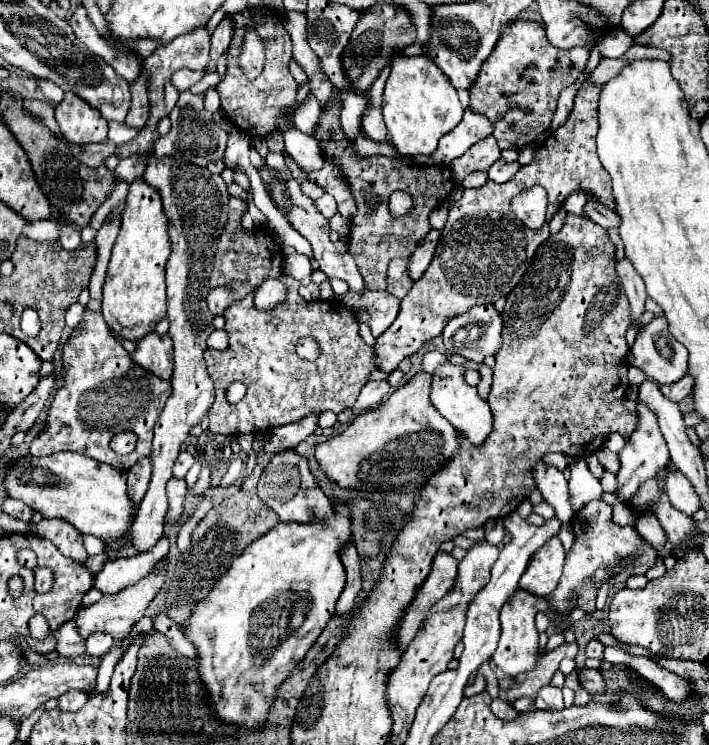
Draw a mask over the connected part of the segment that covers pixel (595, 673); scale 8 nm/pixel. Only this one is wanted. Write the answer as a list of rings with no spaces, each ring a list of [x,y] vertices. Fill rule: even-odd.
[[[579,668],[579,682],[583,688],[587,688],[591,694],[597,694],[599,690],[603,690],[603,678],[601,678],[601,670],[597,668]]]

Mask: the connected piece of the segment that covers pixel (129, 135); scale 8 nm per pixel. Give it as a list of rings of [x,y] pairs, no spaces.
[[[109,122],[109,140],[123,146],[127,142],[131,142],[133,138],[137,138],[141,134],[141,130],[131,128],[127,124],[117,124],[117,122]]]

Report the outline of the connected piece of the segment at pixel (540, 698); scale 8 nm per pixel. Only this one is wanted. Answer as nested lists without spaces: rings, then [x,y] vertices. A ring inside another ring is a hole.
[[[547,684],[545,688],[541,688],[535,698],[535,708],[537,710],[561,710],[563,708],[561,688],[557,688],[553,684]]]

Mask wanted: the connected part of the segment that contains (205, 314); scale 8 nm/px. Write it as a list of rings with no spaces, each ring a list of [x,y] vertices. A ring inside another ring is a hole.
[[[153,158],[149,160],[149,166],[145,170],[145,182],[147,184],[153,184],[159,192],[161,192],[161,198],[163,198],[163,210],[169,218],[169,236],[171,236],[171,244],[173,244],[173,252],[167,260],[167,318],[169,318],[169,336],[173,340],[173,358],[175,358],[175,370],[173,370],[173,378],[171,378],[171,386],[173,386],[173,392],[161,412],[161,416],[157,418],[157,424],[155,424],[155,438],[153,438],[153,450],[151,450],[151,460],[153,460],[153,476],[151,476],[151,484],[149,484],[149,490],[139,506],[139,512],[135,516],[135,522],[131,526],[131,532],[129,532],[129,542],[131,546],[139,552],[139,554],[145,554],[147,550],[151,550],[159,538],[163,536],[163,518],[165,518],[165,512],[167,512],[167,496],[165,496],[165,482],[171,478],[171,470],[173,470],[173,464],[177,460],[177,454],[179,454],[179,446],[185,442],[185,438],[189,436],[191,428],[201,424],[205,412],[211,408],[213,404],[213,382],[207,374],[207,368],[205,368],[205,362],[203,362],[203,352],[207,348],[207,336],[215,330],[213,328],[213,312],[209,310],[207,306],[207,294],[209,294],[209,276],[211,276],[211,270],[213,270],[213,258],[215,258],[215,252],[217,252],[217,242],[219,242],[219,236],[225,232],[225,224],[227,224],[227,210],[229,210],[229,192],[227,192],[227,186],[223,182],[221,176],[217,174],[211,174],[207,168],[205,168],[205,174],[203,172],[197,172],[195,166],[191,164],[185,164],[185,162],[179,162],[175,158]]]

